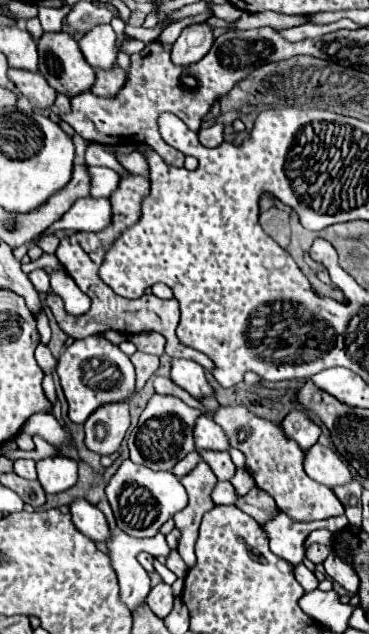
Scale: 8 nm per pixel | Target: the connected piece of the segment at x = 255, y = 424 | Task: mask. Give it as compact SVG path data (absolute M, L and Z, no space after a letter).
M156 377L154 389L160 395L180 397L186 405L200 409L204 415L210 415L224 429L230 447L240 449L246 455L246 469L252 475L252 479L256 481L256 485L262 491L266 491L276 501L278 509L288 513L288 517L292 517L296 521L312 521L312 519L330 519L330 517L344 515L344 507L338 501L338 497L328 487L320 485L318 481L314 481L306 475L306 471L302 467L304 453L292 439L288 439L284 435L280 423L256 417L252 411L248 411L242 405L218 407L214 413L210 413L208 409L204 409L200 405L200 401L196 401L192 395L184 393L184 389L180 389L170 377Z

